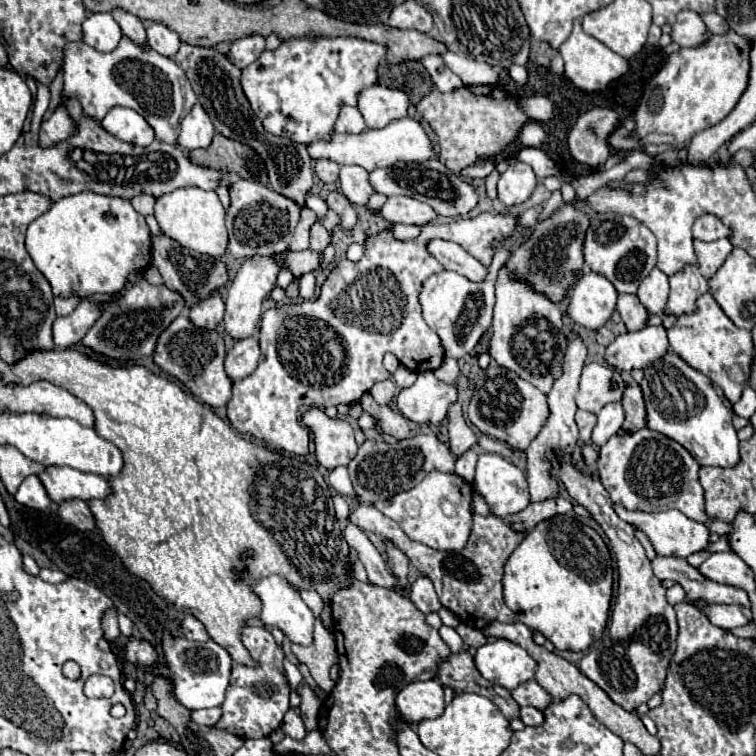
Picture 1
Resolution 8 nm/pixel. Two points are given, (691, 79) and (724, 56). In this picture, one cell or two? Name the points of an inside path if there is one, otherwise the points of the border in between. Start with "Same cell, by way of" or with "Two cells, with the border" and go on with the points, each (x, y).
Same cell, by way of (693, 62), (719, 59)

